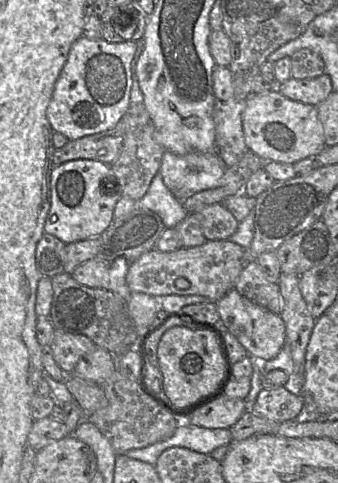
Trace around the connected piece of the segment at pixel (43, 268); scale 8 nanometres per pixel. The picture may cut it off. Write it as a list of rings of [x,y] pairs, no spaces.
[[[44,233],[36,247],[36,267],[41,277],[65,273],[64,253],[66,244],[57,237]]]

